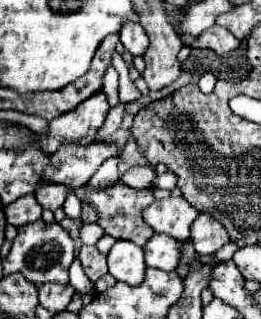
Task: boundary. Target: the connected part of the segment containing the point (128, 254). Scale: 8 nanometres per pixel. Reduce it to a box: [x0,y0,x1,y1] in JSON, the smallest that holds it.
[107,240,147,286]

